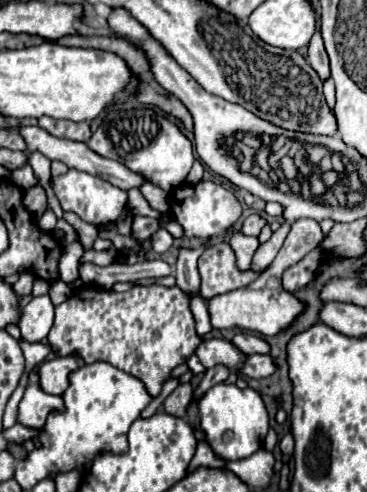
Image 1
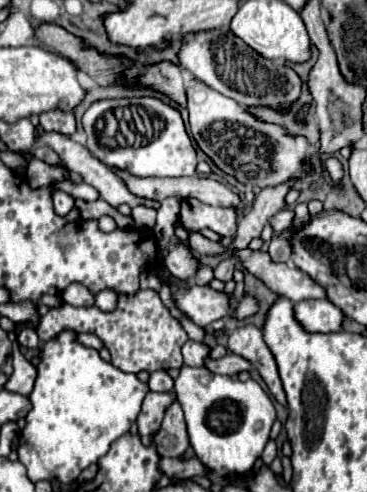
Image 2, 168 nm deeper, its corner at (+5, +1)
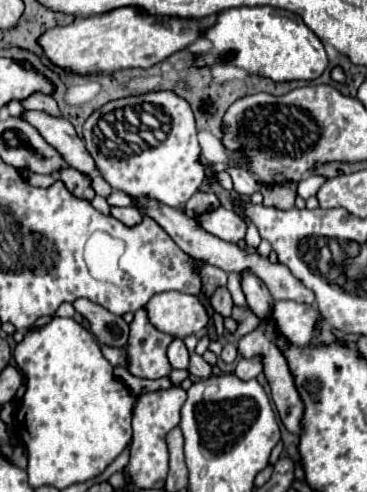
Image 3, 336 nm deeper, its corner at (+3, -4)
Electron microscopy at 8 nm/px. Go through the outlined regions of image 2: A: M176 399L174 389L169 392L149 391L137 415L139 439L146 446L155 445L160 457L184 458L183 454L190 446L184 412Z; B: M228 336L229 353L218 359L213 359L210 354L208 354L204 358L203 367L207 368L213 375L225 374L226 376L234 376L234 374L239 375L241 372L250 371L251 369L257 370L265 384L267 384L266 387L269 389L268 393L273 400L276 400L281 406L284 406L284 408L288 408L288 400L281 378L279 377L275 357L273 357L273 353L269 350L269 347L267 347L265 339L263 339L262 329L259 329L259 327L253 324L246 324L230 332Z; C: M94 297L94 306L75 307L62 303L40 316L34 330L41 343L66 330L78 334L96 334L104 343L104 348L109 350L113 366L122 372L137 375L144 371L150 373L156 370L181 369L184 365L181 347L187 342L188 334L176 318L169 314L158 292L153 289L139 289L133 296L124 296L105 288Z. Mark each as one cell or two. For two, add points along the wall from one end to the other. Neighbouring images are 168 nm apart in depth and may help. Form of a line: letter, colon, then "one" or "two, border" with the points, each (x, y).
A: two, border (175, 400), (164, 412), (158, 430), (153, 435), (153, 443)
B: two, border (229, 352), (241, 355), (252, 368)
C: two, border (118, 295), (116, 307), (111, 311), (102, 311), (95, 305)

